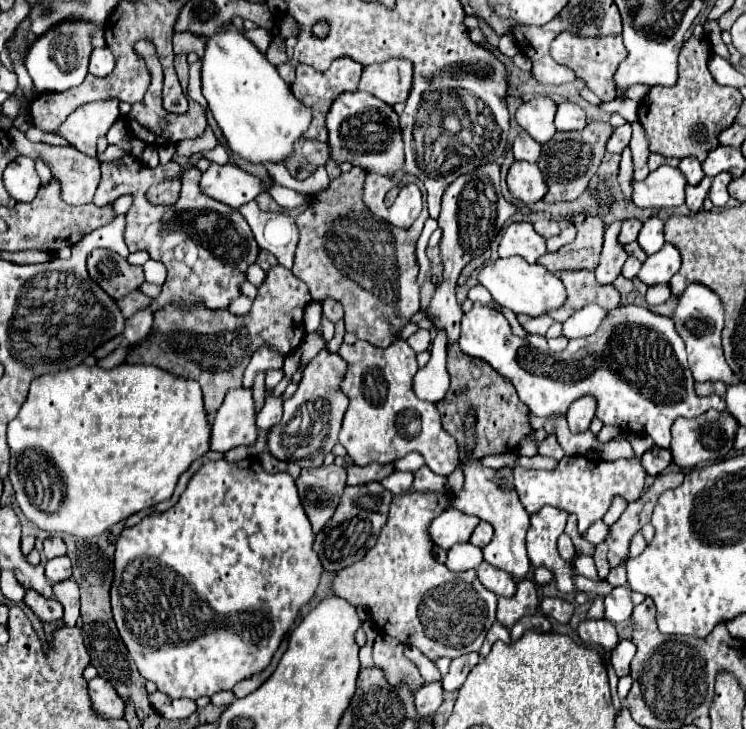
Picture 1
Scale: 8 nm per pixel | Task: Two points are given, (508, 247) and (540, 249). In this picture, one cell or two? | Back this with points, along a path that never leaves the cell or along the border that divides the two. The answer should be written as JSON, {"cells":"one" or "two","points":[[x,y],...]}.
{"cells":"one","points":[[539,246]]}

